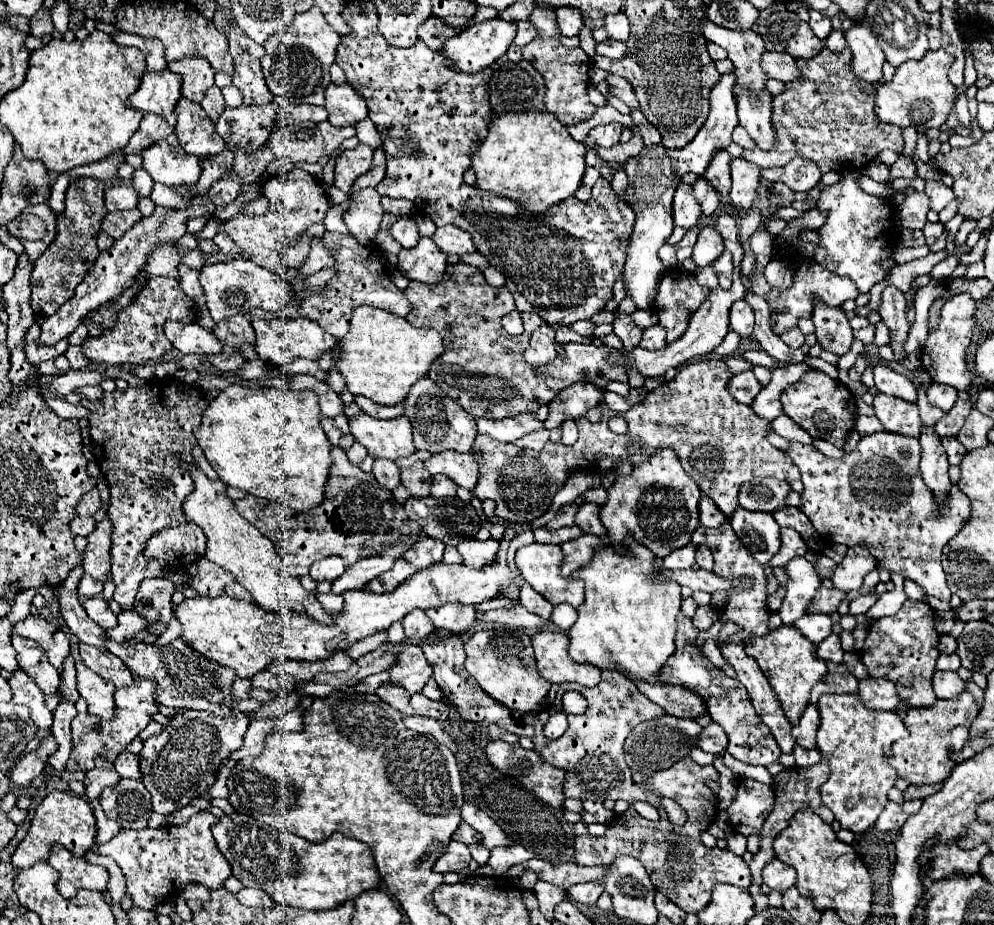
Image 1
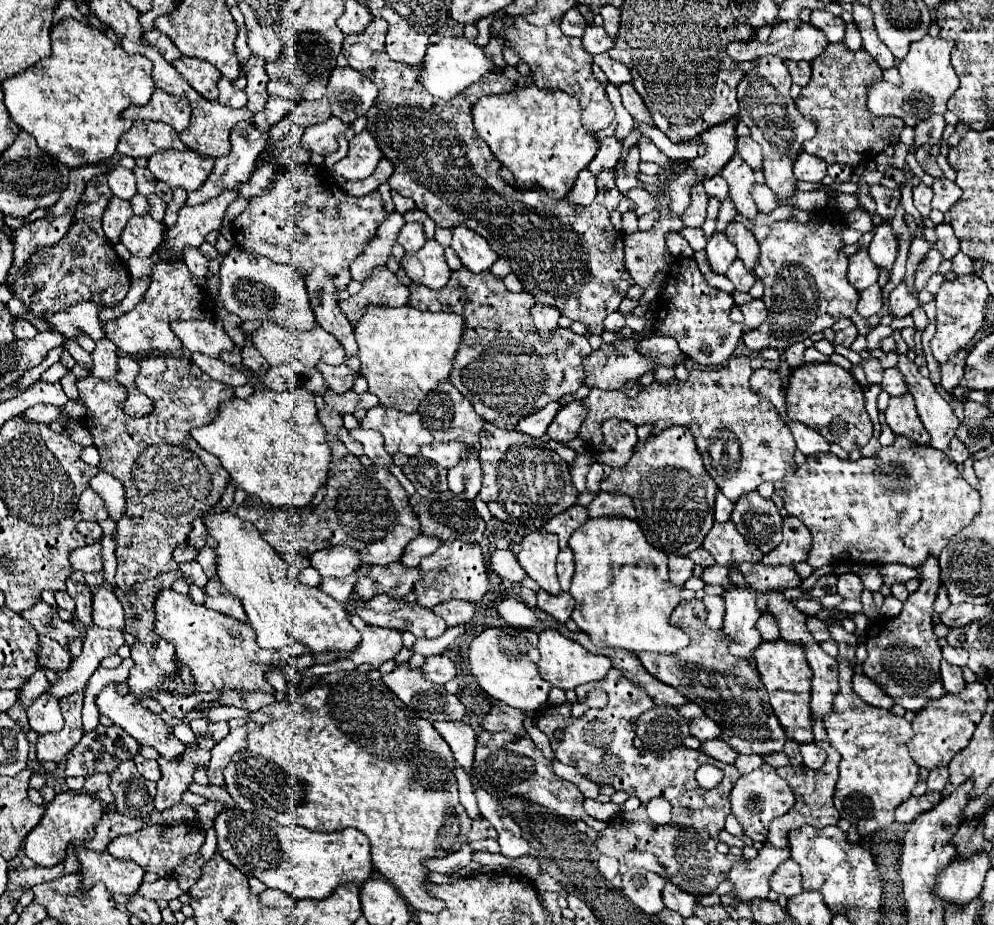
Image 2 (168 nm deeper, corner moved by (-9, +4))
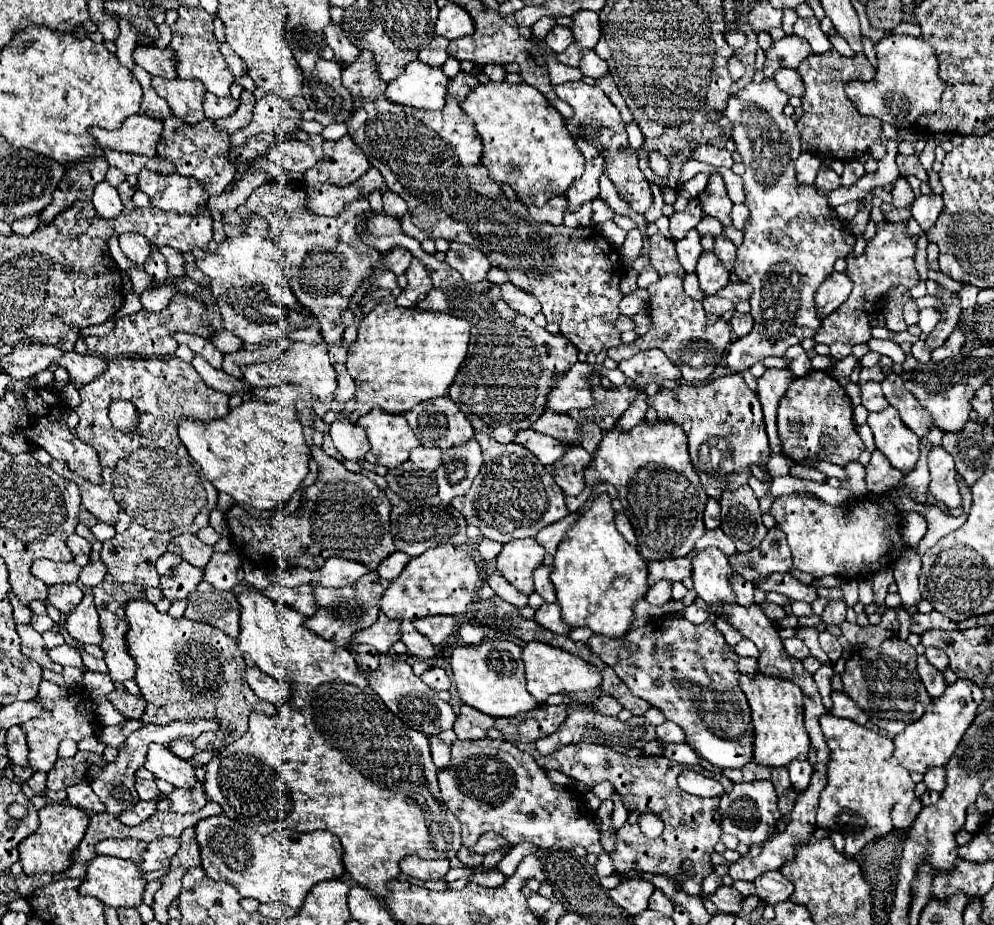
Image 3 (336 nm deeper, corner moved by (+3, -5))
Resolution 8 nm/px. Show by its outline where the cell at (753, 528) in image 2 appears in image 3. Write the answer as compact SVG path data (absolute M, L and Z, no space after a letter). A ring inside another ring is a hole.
M742 486L736 492L728 492L720 496L720 528L726 536L730 536L738 548L738 552L748 552L760 546L766 538L768 528L760 520L758 498L754 496L750 486Z

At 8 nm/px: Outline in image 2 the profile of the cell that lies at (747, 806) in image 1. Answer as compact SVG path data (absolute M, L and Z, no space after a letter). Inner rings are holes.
M762 765L756 771L752 771L748 775L742 775L736 781L736 785L734 785L732 793L730 793L730 799L732 799L732 813L740 821L740 825L744 827L744 833L752 841L760 841L760 843L766 841L770 821L784 815L784 813L788 813L792 809L792 805L794 805L792 789L776 773L776 769L770 767L770 765Z

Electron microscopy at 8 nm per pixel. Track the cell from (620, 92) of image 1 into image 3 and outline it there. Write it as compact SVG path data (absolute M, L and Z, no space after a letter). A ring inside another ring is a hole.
M584 50L584 62L580 64L580 70L584 72L584 76L590 76L594 80L598 80L610 72L608 64L604 60L600 60L600 56L594 50Z

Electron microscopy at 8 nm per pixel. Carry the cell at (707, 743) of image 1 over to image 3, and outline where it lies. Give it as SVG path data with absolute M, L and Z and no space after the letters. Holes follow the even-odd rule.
M666 720L664 724L660 724L660 726L656 728L656 734L658 734L658 738L660 738L662 742L666 742L666 744L668 744L668 742L672 742L672 744L682 744L682 742L686 742L682 728L676 726L676 724L670 722L670 720Z

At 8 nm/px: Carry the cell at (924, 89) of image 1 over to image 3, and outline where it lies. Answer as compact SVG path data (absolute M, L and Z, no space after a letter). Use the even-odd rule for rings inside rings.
M890 34L876 46L884 58L878 58L876 76L870 82L850 82L846 94L862 116L874 116L894 128L910 128L922 114L934 114L940 110L940 96L946 88L938 76L938 56L932 46L922 38L908 34Z

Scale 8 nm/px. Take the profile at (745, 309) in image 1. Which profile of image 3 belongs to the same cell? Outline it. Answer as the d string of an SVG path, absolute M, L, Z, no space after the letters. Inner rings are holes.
M734 312L732 320L730 320L730 326L732 326L732 330L736 332L738 338L746 336L752 330L752 324L754 324L752 316L750 314L740 314L740 312Z

